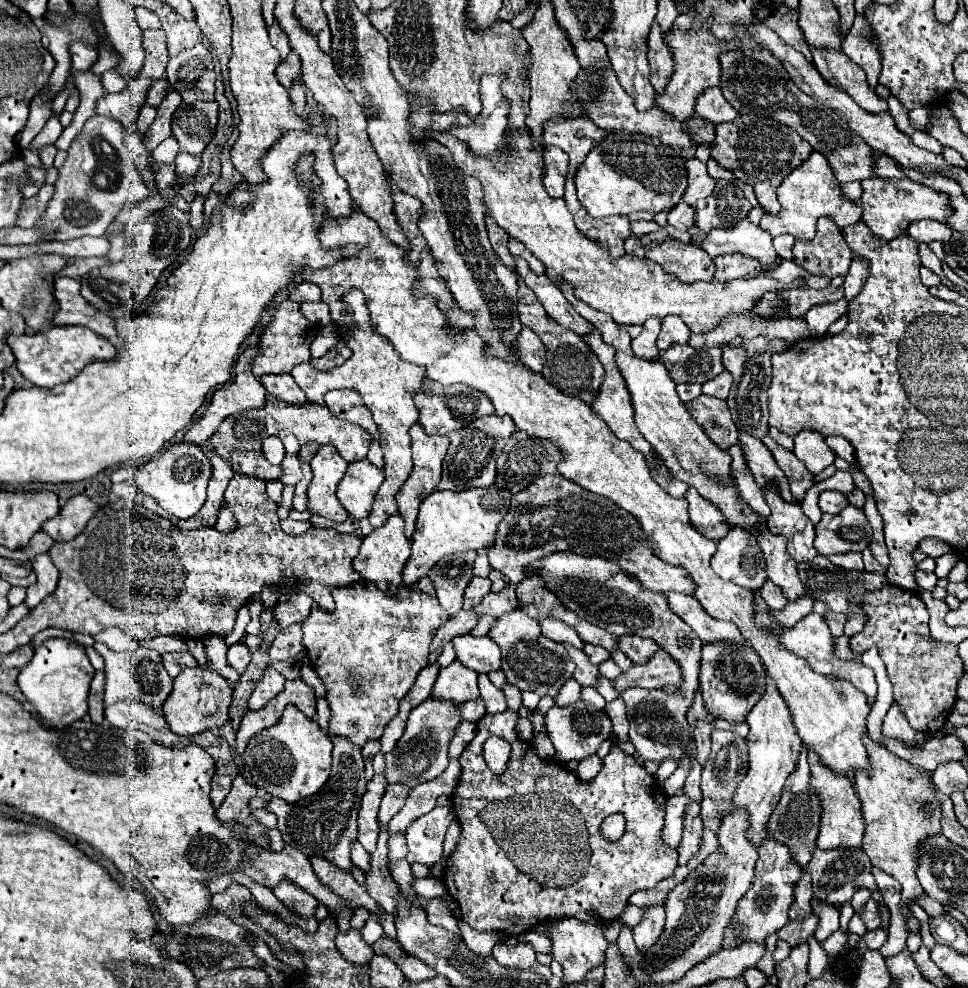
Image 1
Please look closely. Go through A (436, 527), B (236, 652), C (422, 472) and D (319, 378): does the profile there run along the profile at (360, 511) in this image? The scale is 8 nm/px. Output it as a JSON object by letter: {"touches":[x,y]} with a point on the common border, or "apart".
{"A":"apart","B":"apart","C":"apart","D":{"touches":[376,492]}}

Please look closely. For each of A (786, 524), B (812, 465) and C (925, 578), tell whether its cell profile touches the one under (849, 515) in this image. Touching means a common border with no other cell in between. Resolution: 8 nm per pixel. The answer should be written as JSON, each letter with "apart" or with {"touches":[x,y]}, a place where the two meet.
{"A":{"touches":[814,540]},"B":"apart","C":"apart"}

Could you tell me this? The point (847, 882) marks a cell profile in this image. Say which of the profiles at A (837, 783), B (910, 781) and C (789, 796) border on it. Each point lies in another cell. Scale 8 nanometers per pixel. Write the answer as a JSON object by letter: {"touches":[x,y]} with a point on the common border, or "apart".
{"A":{"touches":[838,847]},"B":{"touches":[867,855]},"C":{"touches":[810,858]}}

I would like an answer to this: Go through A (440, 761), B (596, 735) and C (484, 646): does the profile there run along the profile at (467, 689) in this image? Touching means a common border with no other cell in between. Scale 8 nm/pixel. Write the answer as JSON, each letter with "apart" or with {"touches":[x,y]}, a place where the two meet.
{"A":{"touches":[446,698]},"B":"apart","C":{"touches":[466,665]}}

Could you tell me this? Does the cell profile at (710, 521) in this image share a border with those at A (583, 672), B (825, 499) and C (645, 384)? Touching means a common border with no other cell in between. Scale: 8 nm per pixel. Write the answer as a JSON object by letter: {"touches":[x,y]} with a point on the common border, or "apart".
{"A":"apart","B":"apart","C":{"touches":[711,504]}}

